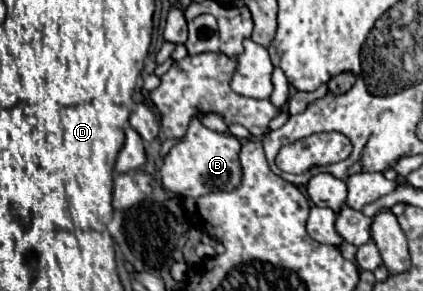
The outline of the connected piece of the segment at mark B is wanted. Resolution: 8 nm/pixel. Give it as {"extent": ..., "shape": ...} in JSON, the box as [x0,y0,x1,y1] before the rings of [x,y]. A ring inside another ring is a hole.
{"extent":[158,117,240,197],"shape":[[[194,117],[188,125],[186,135],[180,143],[176,143],[166,157],[158,163],[158,179],[160,185],[174,193],[176,197],[202,197],[212,191],[232,191],[236,183],[240,181],[240,141],[234,135],[216,133],[200,123],[198,117]]]}

